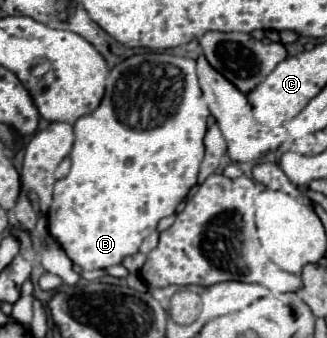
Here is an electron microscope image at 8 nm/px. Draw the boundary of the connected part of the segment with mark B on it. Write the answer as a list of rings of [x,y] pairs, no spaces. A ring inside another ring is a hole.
[[[149,51],[149,53],[139,53],[139,55],[133,55],[133,57],[125,59],[125,61],[121,61],[119,65],[115,65],[109,71],[103,101],[99,103],[99,107],[93,113],[83,115],[73,125],[75,127],[75,145],[73,145],[71,155],[69,155],[71,157],[71,169],[69,169],[67,177],[63,177],[63,179],[59,179],[55,183],[53,203],[51,203],[49,213],[47,213],[51,237],[57,239],[61,249],[69,255],[69,259],[81,271],[105,269],[105,267],[111,267],[111,265],[119,265],[125,257],[135,255],[139,251],[139,245],[143,243],[143,239],[149,237],[155,231],[157,223],[163,217],[173,215],[177,211],[177,205],[187,197],[187,191],[197,183],[199,165],[201,165],[201,159],[203,159],[203,153],[205,153],[203,137],[205,137],[205,131],[207,131],[207,117],[209,117],[209,109],[205,107],[205,101],[201,99],[201,89],[199,89],[199,81],[197,81],[197,73],[195,73],[195,61],[189,59],[189,57]]]

